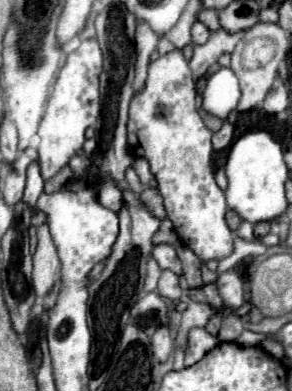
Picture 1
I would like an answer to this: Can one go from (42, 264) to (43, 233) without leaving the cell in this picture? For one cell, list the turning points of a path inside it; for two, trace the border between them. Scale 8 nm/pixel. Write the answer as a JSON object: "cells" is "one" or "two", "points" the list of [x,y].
{"cells":"one","points":[[45,249]]}

